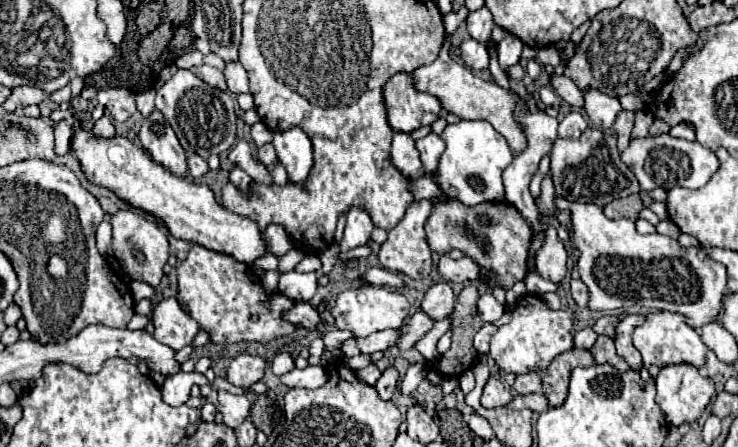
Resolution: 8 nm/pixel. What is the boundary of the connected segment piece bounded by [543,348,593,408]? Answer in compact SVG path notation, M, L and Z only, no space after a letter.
M569 350L559 354L551 366L547 368L545 376L543 376L543 392L549 400L549 406L561 406L567 398L567 388L569 388L569 376L573 372L573 368L577 366L591 366L593 364L593 356L589 352L583 350Z

